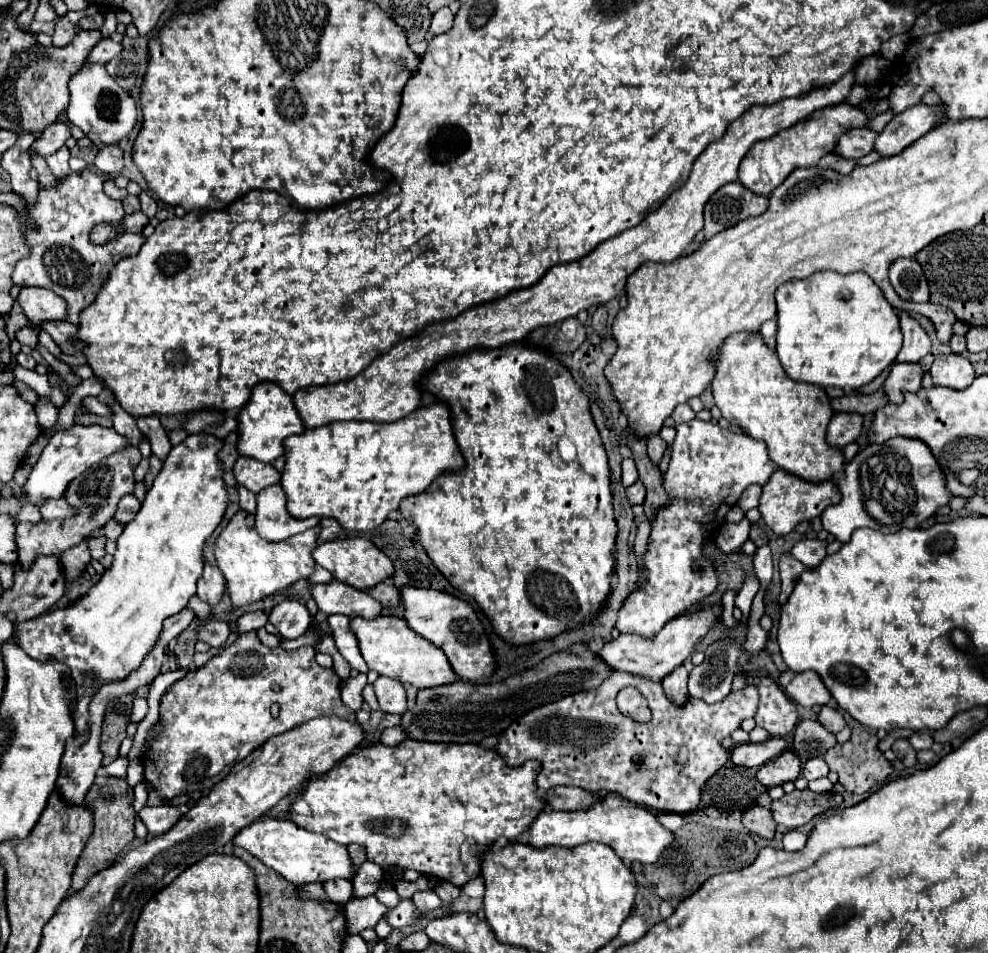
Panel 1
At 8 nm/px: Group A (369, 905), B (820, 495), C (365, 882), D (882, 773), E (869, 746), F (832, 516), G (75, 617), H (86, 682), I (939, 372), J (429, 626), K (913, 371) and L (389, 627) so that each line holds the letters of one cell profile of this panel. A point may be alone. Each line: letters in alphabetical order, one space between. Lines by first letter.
A
B
C
D E
F
G H
I
J
K
L

